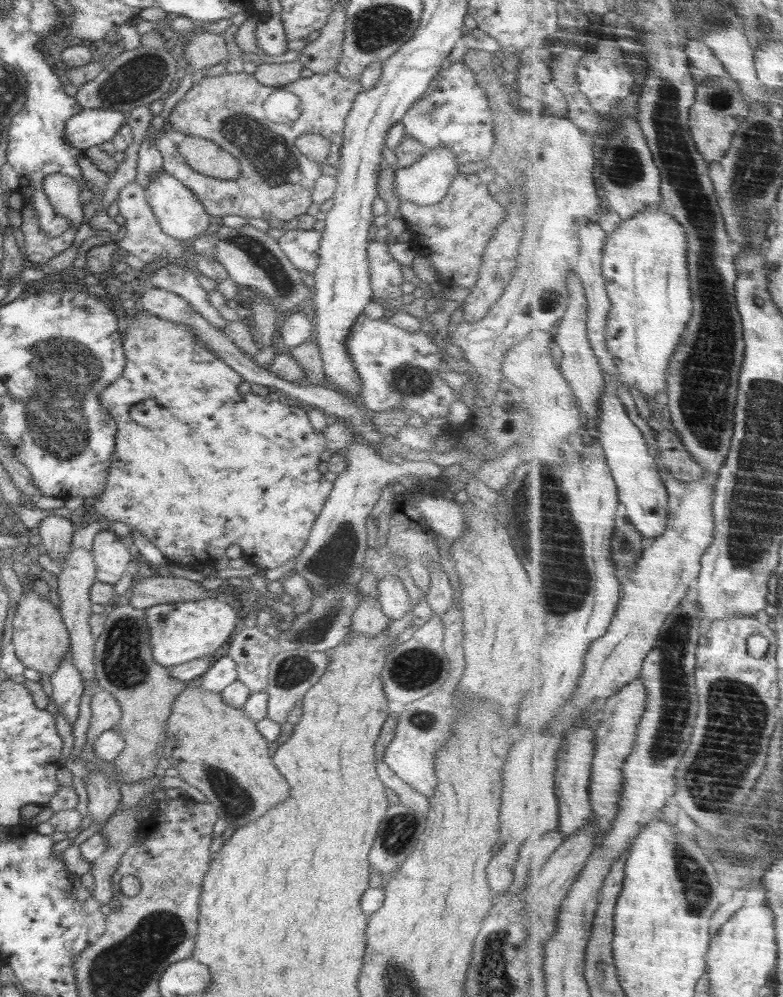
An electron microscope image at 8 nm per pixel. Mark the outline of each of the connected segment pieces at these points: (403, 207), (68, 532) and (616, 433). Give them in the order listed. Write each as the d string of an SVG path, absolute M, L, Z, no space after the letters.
M458 173L451 182L450 189L444 199L438 204L430 206L418 206L416 203L401 200L399 213L411 231L411 239L407 243L416 254L426 257L433 265L438 274L439 282L454 287L472 288L478 280L480 263L487 242L495 233L496 226L504 218L504 208L494 202L488 194L487 184L476 174Z
M57 515L46 516L39 524L41 545L60 566L66 560L63 556L71 551L70 544L75 530L70 519Z
M610 394L602 398L602 414L598 420L600 424L601 443L607 455L609 466L615 474L620 489L621 502L627 508L627 516L640 530L646 539L658 539L667 534L671 521L670 494L666 488L664 473L659 468L657 457L652 453L652 446L644 439L642 430L630 418L624 402L617 394Z

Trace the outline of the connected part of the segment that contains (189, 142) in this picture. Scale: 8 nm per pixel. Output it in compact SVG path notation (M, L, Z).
M191 135L177 137L177 152L186 158L188 166L192 171L200 174L222 180L235 179L240 174L241 166L236 158L215 142L205 138L192 137Z

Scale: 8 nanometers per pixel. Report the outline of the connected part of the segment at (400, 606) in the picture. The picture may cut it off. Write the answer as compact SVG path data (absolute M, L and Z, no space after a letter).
M385 576L378 580L377 589L377 601L392 623L406 616L406 612L411 609L411 599L400 578Z

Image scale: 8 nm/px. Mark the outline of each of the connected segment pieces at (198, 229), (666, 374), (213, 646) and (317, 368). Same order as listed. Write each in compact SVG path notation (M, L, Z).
M160 171L149 183L145 190L148 204L158 219L161 229L168 236L187 241L206 232L212 216L206 212L202 202L184 184L168 174L168 171Z
M666 206L650 207L645 211L635 214L635 217L632 217L631 219L625 221L622 220L622 223L615 230L615 232L609 235L604 256L604 276L606 277L607 289L613 302L613 307L607 324L608 346L612 356L615 356L615 361L619 366L621 378L626 381L626 384L640 389L648 404L650 404L650 401L654 401L658 395L662 395L664 392L668 393L668 380L670 378L673 358L675 358L675 354L677 353L677 350L679 350L681 342L683 342L683 336L684 333L687 332L689 322L692 320L692 317L695 316L695 292L693 291L691 270L689 269L688 231L684 228L684 225L666 208Z
M216 597L146 607L145 617L151 634L152 656L160 666L169 670L192 659L214 656L240 627L237 610L235 605Z
M304 341L302 344L290 348L291 356L294 357L305 372L308 378L307 384L312 386L329 385L328 378L323 369L323 360L319 346L311 341Z

